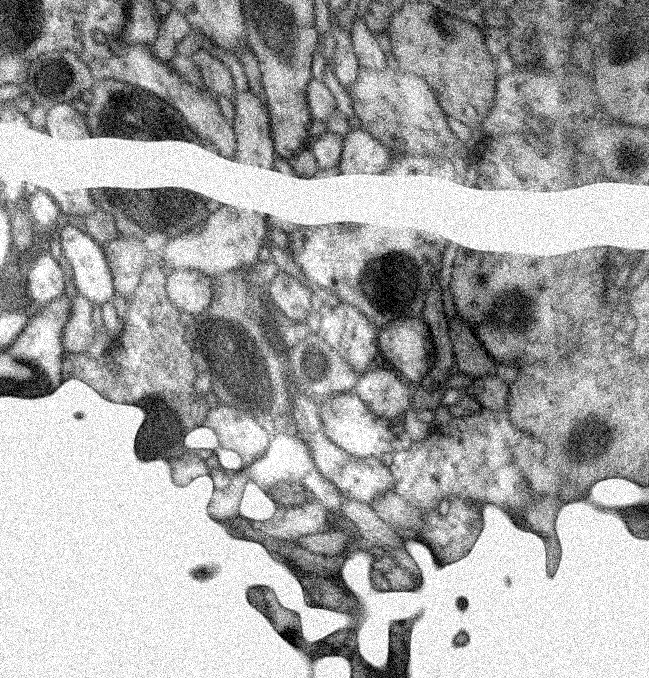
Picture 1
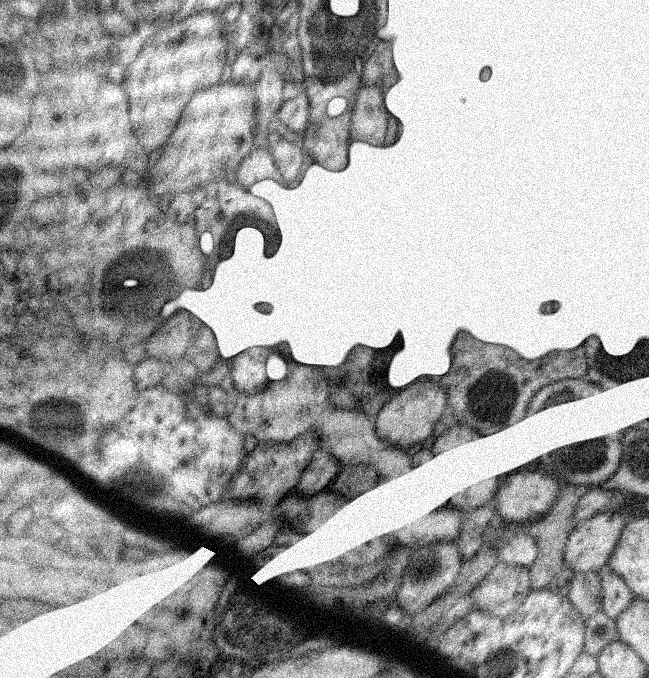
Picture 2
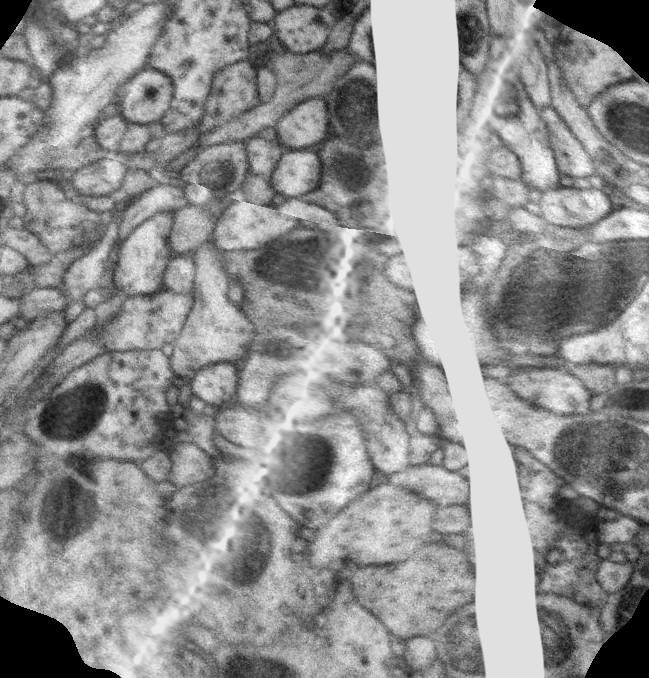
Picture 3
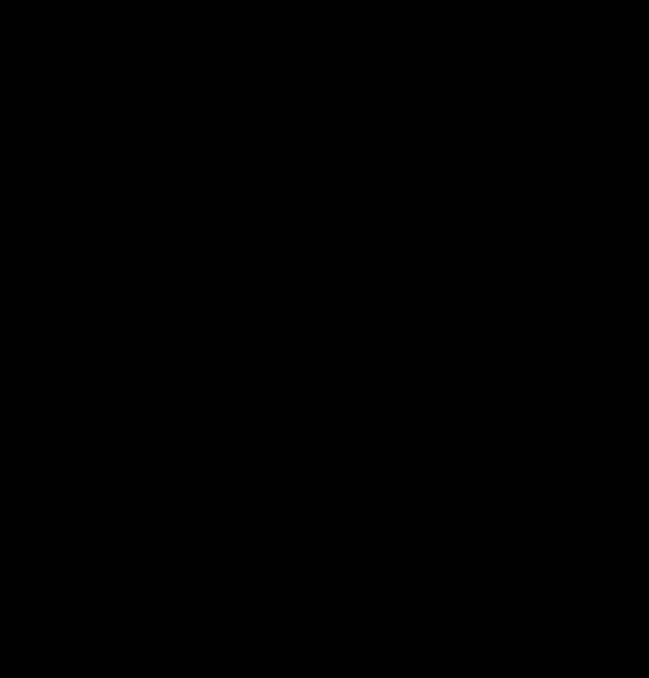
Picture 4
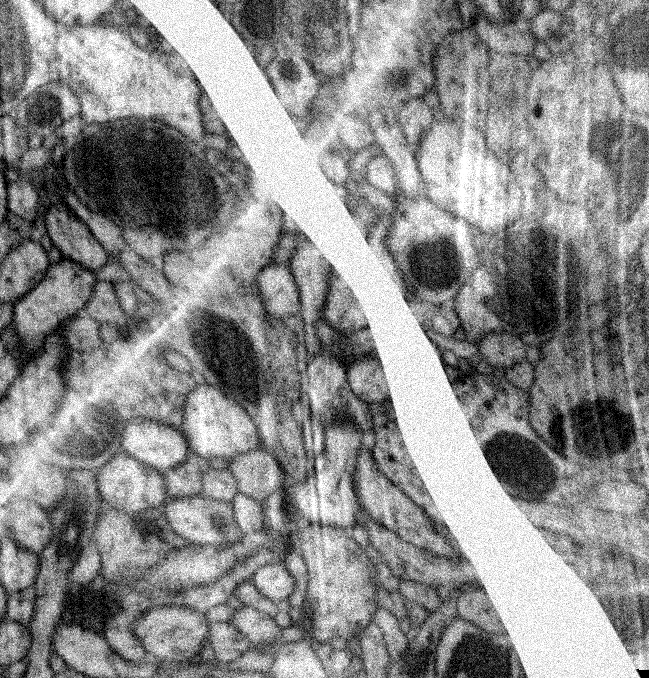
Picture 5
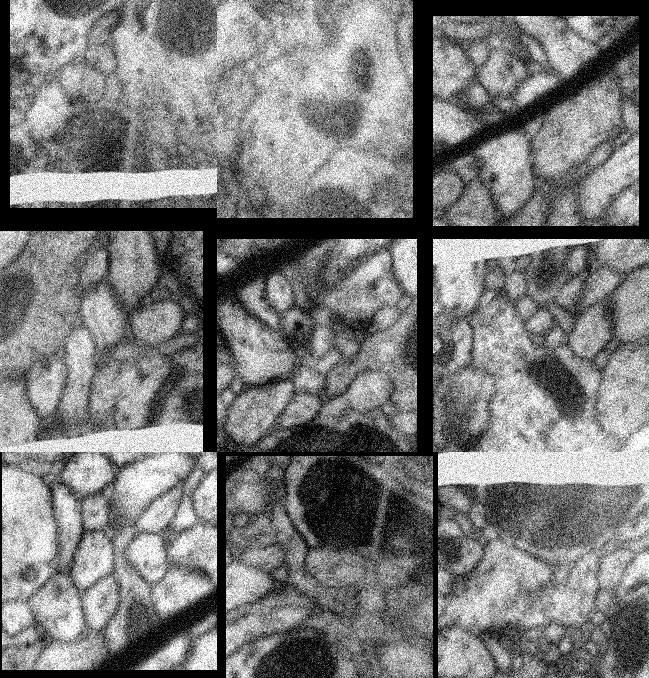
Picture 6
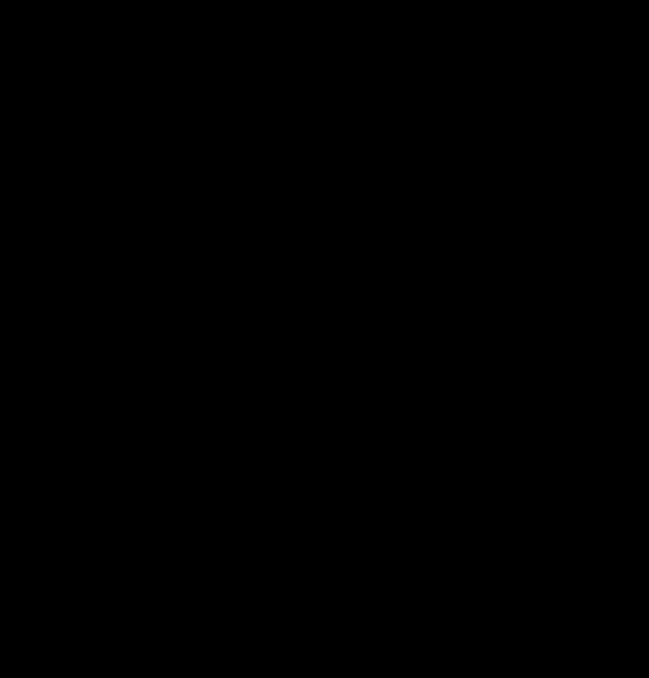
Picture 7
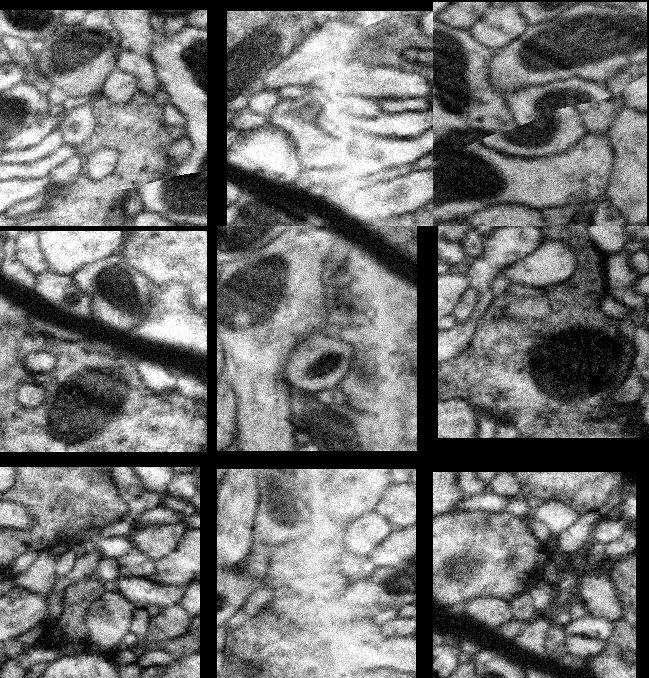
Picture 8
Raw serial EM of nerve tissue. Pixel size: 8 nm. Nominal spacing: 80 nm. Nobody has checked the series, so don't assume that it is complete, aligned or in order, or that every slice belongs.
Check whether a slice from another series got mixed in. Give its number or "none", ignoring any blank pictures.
8

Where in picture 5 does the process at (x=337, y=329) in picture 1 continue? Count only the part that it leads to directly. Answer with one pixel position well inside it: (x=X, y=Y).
(x=347, y=307)

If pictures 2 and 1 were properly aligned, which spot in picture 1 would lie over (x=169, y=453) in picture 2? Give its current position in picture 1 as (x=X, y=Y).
(x=470, y=470)

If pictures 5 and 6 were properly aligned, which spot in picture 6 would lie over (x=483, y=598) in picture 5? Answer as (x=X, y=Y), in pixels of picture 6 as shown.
(x=329, y=579)

